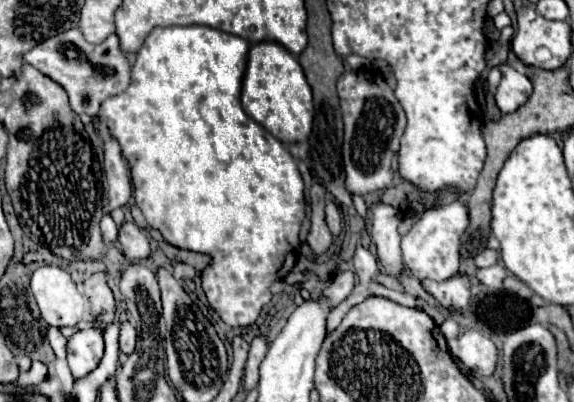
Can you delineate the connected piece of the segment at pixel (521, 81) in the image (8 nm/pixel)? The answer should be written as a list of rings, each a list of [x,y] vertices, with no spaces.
[[[502,64],[500,72],[502,80],[496,90],[496,104],[502,114],[510,114],[528,100],[528,96],[532,94],[532,84],[524,74],[516,72],[508,64]]]

